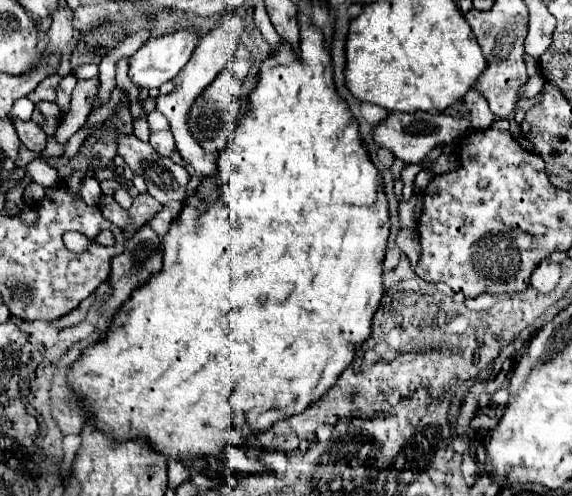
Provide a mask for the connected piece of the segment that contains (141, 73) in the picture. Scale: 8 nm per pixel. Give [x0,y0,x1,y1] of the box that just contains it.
[129,28,197,88]

